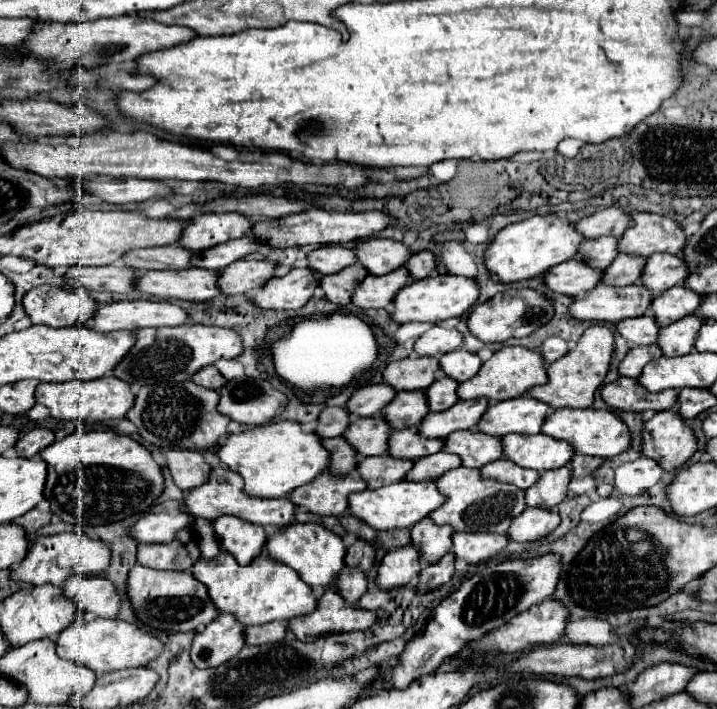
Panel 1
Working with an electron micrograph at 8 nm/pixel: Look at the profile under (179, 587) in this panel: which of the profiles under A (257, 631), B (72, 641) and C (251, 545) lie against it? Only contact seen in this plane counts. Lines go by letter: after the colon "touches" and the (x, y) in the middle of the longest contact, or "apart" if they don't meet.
A: apart
B: touches (141, 626)
C: apart

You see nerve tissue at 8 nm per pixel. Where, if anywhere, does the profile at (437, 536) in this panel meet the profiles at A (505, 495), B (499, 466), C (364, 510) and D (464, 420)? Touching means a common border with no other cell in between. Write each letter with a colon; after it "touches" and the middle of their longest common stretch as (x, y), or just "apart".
A: touches (440, 524)
B: apart
C: touches (419, 520)
D: apart

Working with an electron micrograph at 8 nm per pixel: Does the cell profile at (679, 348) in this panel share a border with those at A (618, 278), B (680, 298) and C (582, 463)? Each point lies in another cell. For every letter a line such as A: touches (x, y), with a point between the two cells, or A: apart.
A: apart
B: touches (676, 320)
C: apart

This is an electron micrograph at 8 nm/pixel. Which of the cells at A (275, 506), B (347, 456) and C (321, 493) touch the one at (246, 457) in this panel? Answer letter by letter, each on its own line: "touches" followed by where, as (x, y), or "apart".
A: touches (244, 488)
B: touches (326, 451)
C: touches (306, 482)

